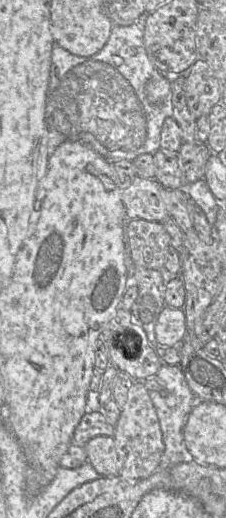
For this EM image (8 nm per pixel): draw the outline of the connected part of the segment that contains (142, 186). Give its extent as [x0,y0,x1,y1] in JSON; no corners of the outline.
[123,176,170,223]

